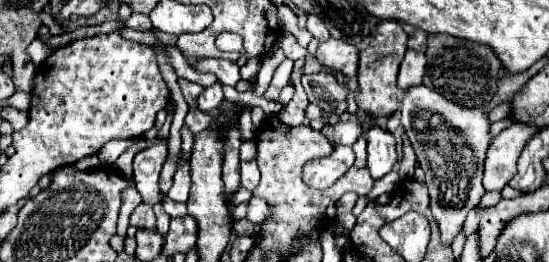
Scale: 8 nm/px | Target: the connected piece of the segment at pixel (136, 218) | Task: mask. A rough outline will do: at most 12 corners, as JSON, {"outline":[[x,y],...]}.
{"outline":[[138,204],[130,216],[130,226],[154,230],[152,206]]}

